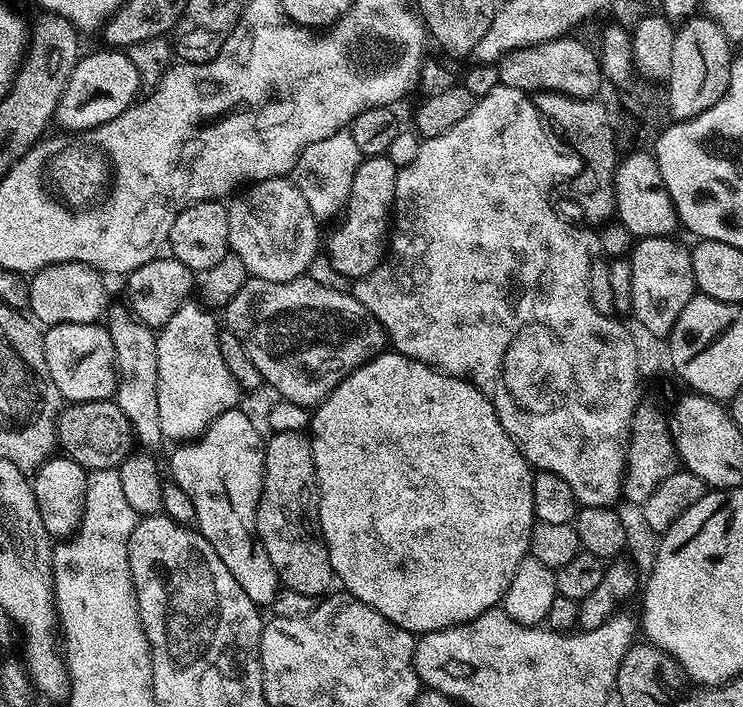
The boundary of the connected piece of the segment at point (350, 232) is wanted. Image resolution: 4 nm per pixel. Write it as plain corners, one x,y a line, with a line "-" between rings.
387,155
382,156
369,156
367,158
361,159
360,165
358,166
358,170
354,174
354,182
350,186
350,194
348,195
348,203
344,205
342,209
342,215
339,217
340,225
337,226
336,229
333,230
332,233
327,233
326,236
326,252
328,248
328,260
332,263
332,268
337,272
340,276
352,276
351,278
359,278
361,276
368,276
374,269
380,265
381,260
384,259
386,255
386,245
390,240
390,221
394,216
394,205
396,203
396,199
394,198
394,190
396,189
396,173
398,171
398,164
395,164
394,161
388,160

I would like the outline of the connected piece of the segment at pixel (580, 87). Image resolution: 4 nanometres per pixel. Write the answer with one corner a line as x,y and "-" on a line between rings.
572,39
545,40
543,44
519,48
506,54
498,62
501,85
529,94
561,92
567,96
595,97
600,88
600,80
602,81
599,55
593,49
591,52
582,41

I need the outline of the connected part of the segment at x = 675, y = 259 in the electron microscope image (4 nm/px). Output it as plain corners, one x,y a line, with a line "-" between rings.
645,236
635,241
630,253
632,261
631,315
652,336
667,338
672,333
678,314
686,310
686,302
697,295
692,253
672,236

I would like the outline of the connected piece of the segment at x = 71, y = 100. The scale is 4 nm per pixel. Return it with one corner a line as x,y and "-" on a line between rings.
103,50
81,55
80,61
68,79
66,90
56,107
55,119
60,120
61,129
69,133
83,132
97,128
100,124
110,122
122,115
127,108
137,103
142,92
138,78
138,70
134,70
134,62
130,62
127,51

